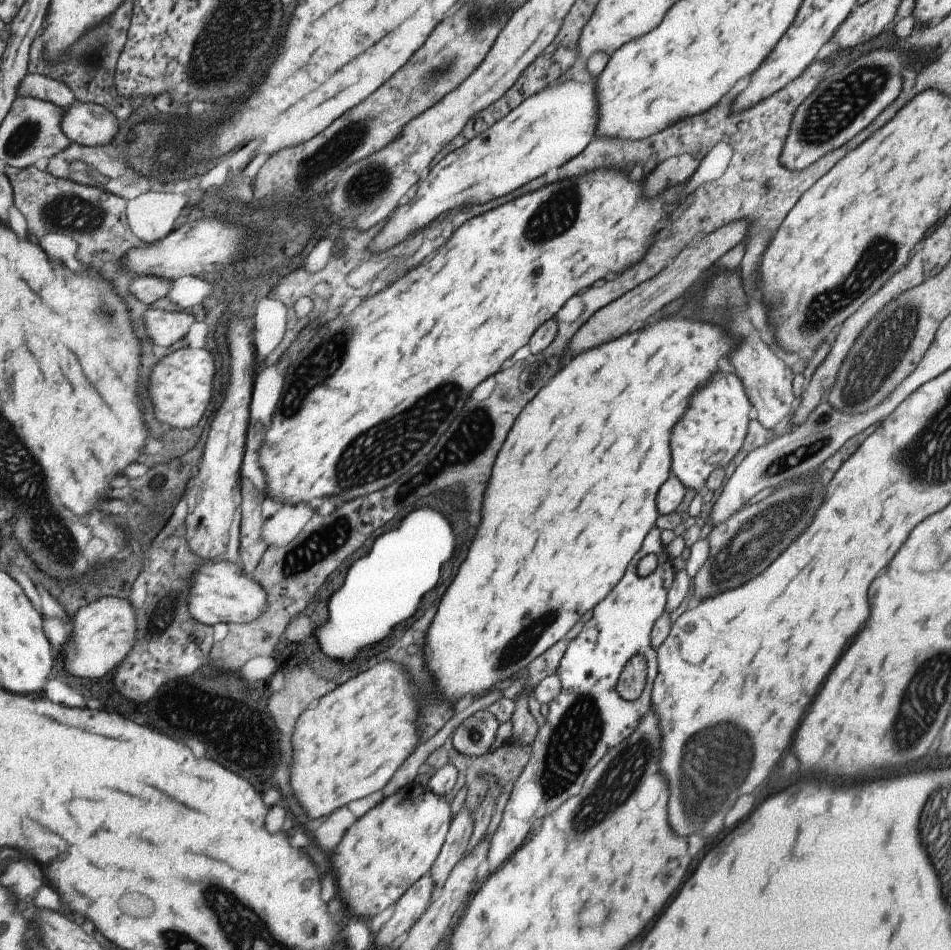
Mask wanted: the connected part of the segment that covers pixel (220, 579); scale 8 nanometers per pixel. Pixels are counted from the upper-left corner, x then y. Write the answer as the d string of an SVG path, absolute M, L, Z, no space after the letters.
M208 561L192 574L187 607L195 621L203 625L218 622L245 623L259 617L266 608L267 594L262 586L242 572L240 564Z

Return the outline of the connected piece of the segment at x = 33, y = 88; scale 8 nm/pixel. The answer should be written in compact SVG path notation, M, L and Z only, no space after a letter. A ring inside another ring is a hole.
M26 73L17 88L18 97L32 97L51 102L60 108L70 106L76 98L64 82L38 73Z

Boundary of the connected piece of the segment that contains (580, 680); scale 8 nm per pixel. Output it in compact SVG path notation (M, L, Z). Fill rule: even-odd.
M656 526L650 529L637 552L637 556L630 561L622 580L604 600L601 600L593 608L592 618L585 622L581 632L569 641L556 672L561 680L560 694L549 704L546 723L538 729L531 746L532 754L528 764L513 784L501 822L489 842L487 860L484 864L482 876L490 876L495 873L528 840L532 833L532 824L536 820L542 820L545 816L550 815L550 812L554 812L570 796L576 796L582 790L582 784L584 784L588 772L594 768L596 762L610 748L614 748L618 742L628 738L638 728L642 717L649 712L651 690L658 674L657 651L651 645L651 630L656 620L665 611L667 594L676 573L672 564L673 559L668 555L666 546L662 544L660 539L661 531ZM647 554L656 554L658 563L656 569L650 575L640 577L636 573L636 566L640 559ZM636 655L642 655L646 660L647 681L642 694L636 700L627 701L619 695L617 682L624 665Z

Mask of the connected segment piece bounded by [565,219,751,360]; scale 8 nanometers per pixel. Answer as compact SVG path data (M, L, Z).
M746 219L733 220L714 232L708 233L694 246L683 248L672 260L667 262L667 265L656 276L640 283L624 296L597 310L596 316L590 317L568 341L565 354L572 360L574 356L579 355L584 350L612 342L614 338L626 334L632 326L638 326L640 322L654 316L668 302L674 302L676 298L684 296L686 290L698 282L698 278L706 269L712 267L721 256L724 256L728 250L734 248L747 236L750 227L751 222Z

